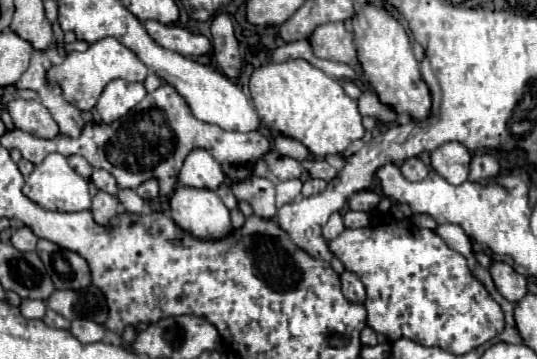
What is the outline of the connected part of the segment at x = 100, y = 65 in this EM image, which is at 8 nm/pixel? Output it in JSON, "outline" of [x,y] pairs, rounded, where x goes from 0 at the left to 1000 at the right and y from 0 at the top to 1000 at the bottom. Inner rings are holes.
{"outline":[[[214,106],[181,111],[181,117],[166,123],[166,134],[158,145],[128,145],[121,156],[117,178],[95,184],[88,195],[88,228],[114,240],[117,273],[128,290],[143,295],[147,306],[169,306],[181,290],[181,273],[188,267],[192,245],[207,223],[225,217],[225,223],[236,223],[236,228],[266,228],[270,212],[274,212],[270,178]]]}

